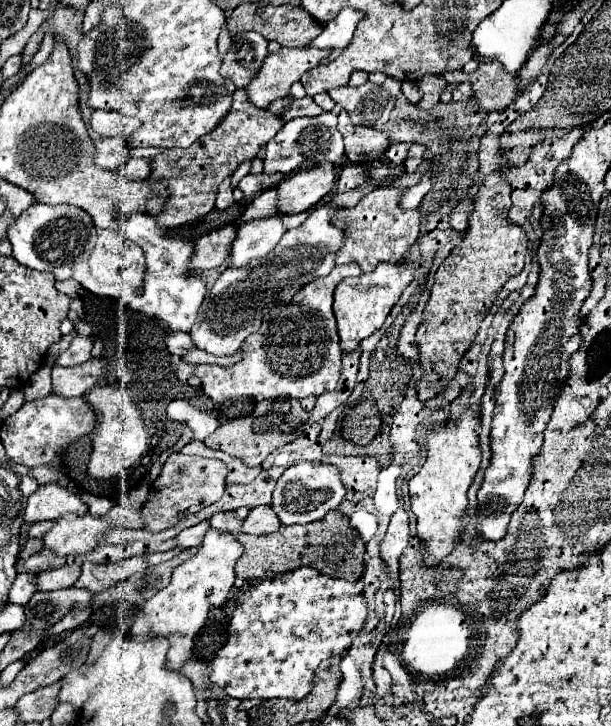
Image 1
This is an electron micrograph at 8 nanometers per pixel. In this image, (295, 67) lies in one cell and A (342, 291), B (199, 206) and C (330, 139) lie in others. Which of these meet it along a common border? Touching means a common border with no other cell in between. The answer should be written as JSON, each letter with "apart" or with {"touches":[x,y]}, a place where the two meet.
{"A":"apart","B":{"touches":[251,101]},"C":"apart"}

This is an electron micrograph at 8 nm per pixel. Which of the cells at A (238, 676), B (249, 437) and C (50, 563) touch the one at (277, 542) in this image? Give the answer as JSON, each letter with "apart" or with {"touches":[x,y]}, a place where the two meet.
{"A":{"touches":[317,571]},"B":"apart","C":"apart"}

